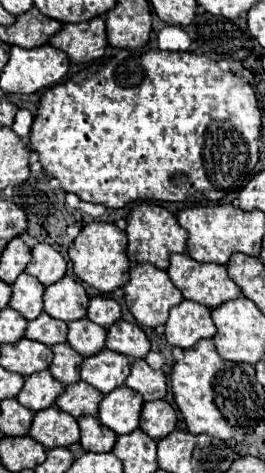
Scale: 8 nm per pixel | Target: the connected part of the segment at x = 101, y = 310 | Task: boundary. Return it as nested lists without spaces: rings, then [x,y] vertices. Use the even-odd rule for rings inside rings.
[[[93,297],[89,301],[87,319],[91,319],[93,323],[97,323],[101,327],[109,327],[121,319],[121,307],[117,301],[113,301],[109,297]]]

